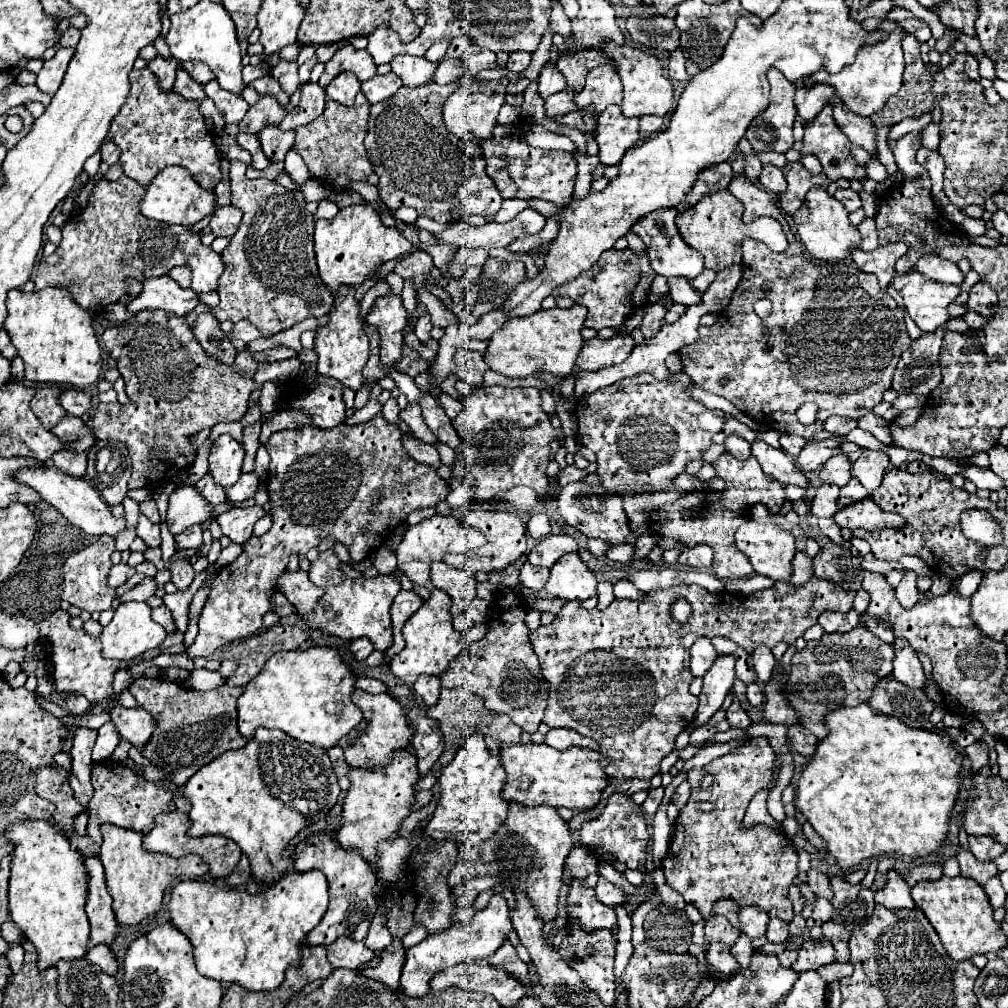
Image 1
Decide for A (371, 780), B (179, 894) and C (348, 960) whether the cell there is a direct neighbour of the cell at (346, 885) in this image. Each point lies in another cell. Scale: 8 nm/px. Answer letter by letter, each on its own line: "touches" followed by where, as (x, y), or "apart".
A: touches (357, 850)
B: touches (326, 908)
C: touches (345, 936)

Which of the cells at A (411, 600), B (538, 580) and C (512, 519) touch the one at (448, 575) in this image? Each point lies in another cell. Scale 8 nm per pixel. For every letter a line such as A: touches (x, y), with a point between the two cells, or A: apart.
A: apart
B: apart
C: touches (448, 564)

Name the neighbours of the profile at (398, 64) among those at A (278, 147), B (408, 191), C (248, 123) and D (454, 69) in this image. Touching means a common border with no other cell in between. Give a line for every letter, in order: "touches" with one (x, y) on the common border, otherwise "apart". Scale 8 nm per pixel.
A: apart
B: touches (418, 84)
C: apart
D: touches (434, 71)

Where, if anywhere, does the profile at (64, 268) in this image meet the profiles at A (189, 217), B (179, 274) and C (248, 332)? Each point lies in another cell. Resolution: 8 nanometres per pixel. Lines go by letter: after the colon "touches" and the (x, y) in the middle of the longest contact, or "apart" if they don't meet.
A: touches (162, 221)
B: touches (185, 266)
C: apart

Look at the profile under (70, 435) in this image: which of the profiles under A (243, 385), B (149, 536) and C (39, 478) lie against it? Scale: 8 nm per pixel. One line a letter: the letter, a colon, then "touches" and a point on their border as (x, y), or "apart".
A: touches (92, 430)
B: apart
C: apart

